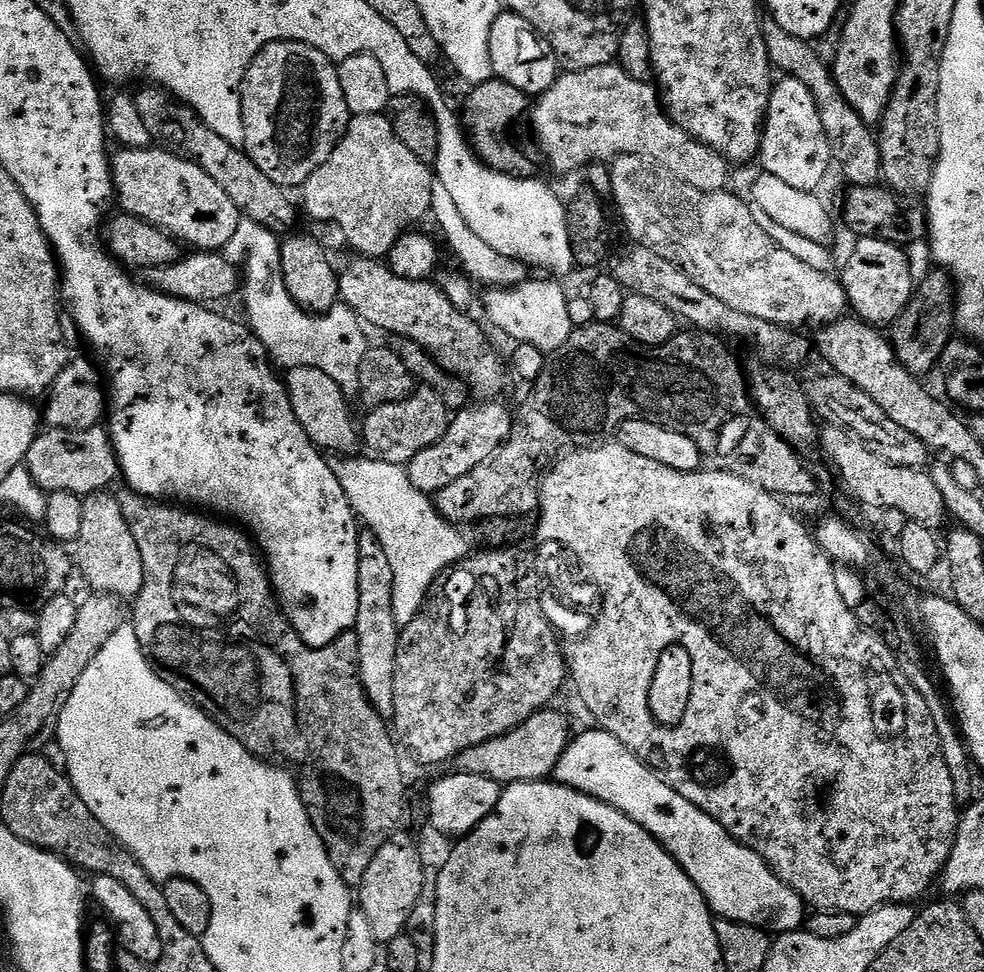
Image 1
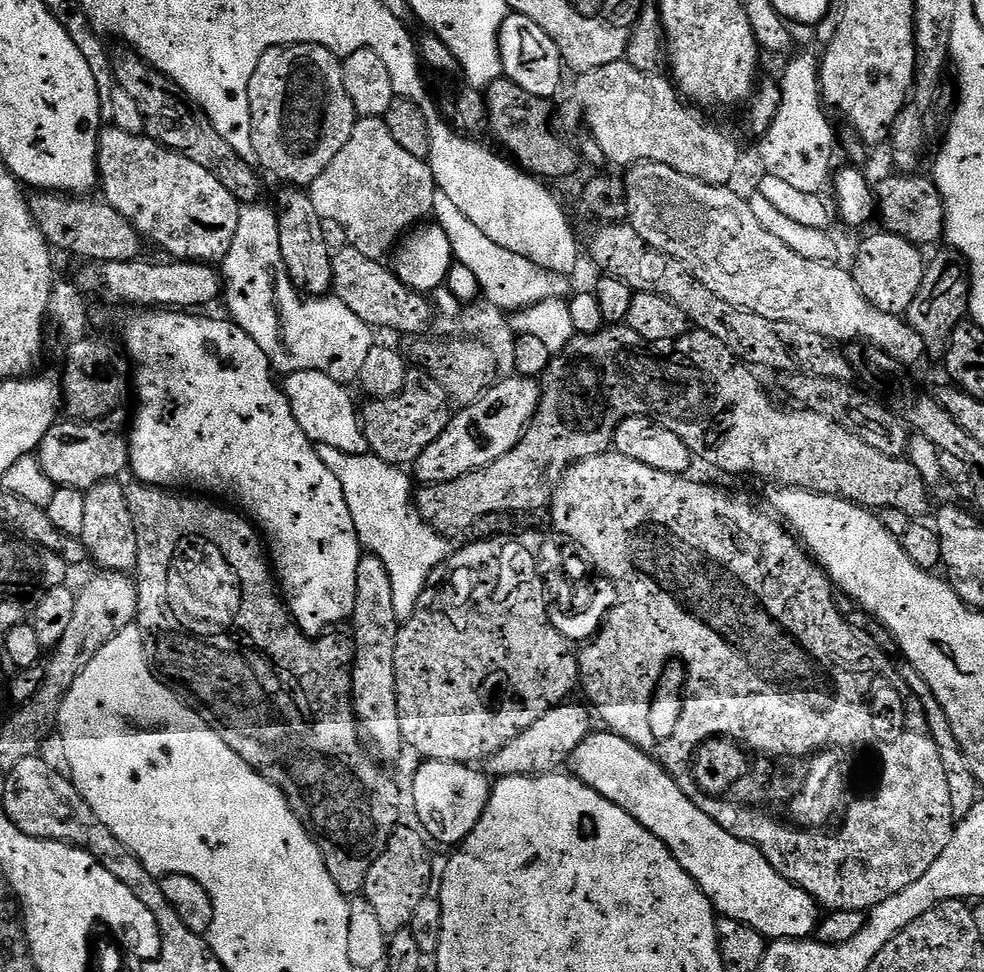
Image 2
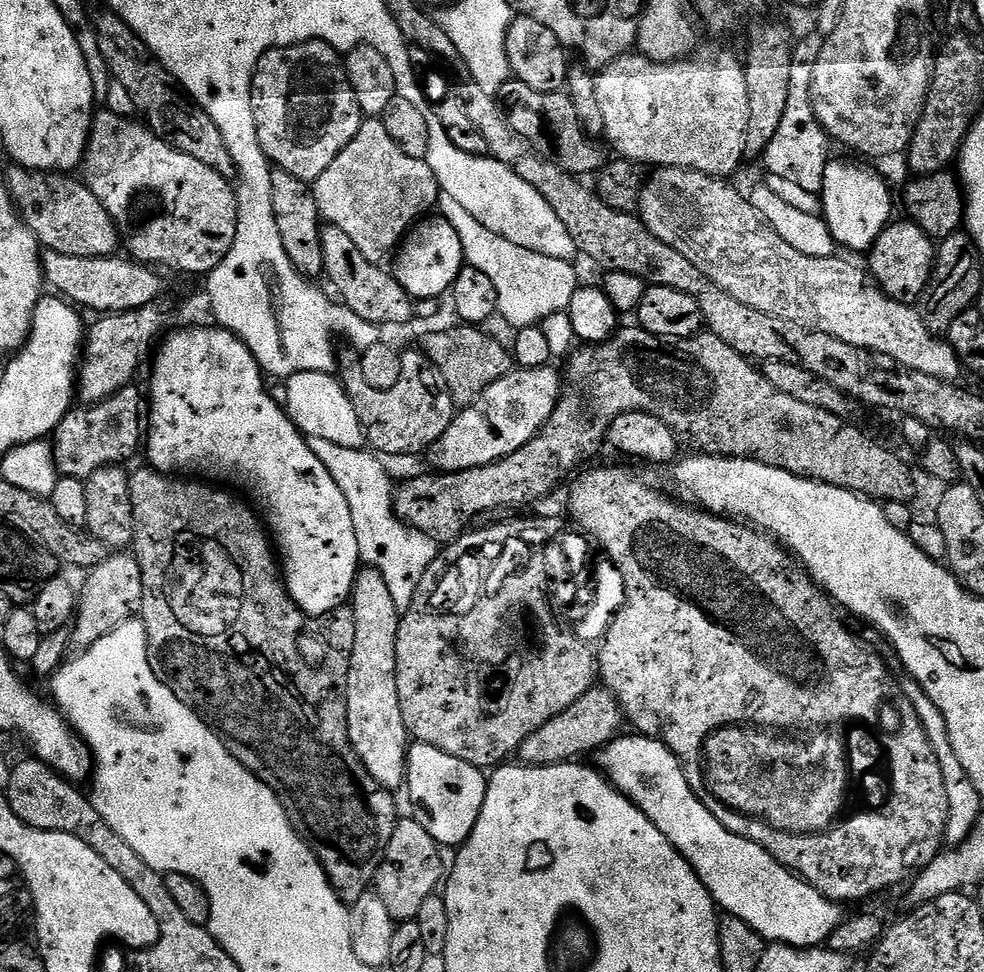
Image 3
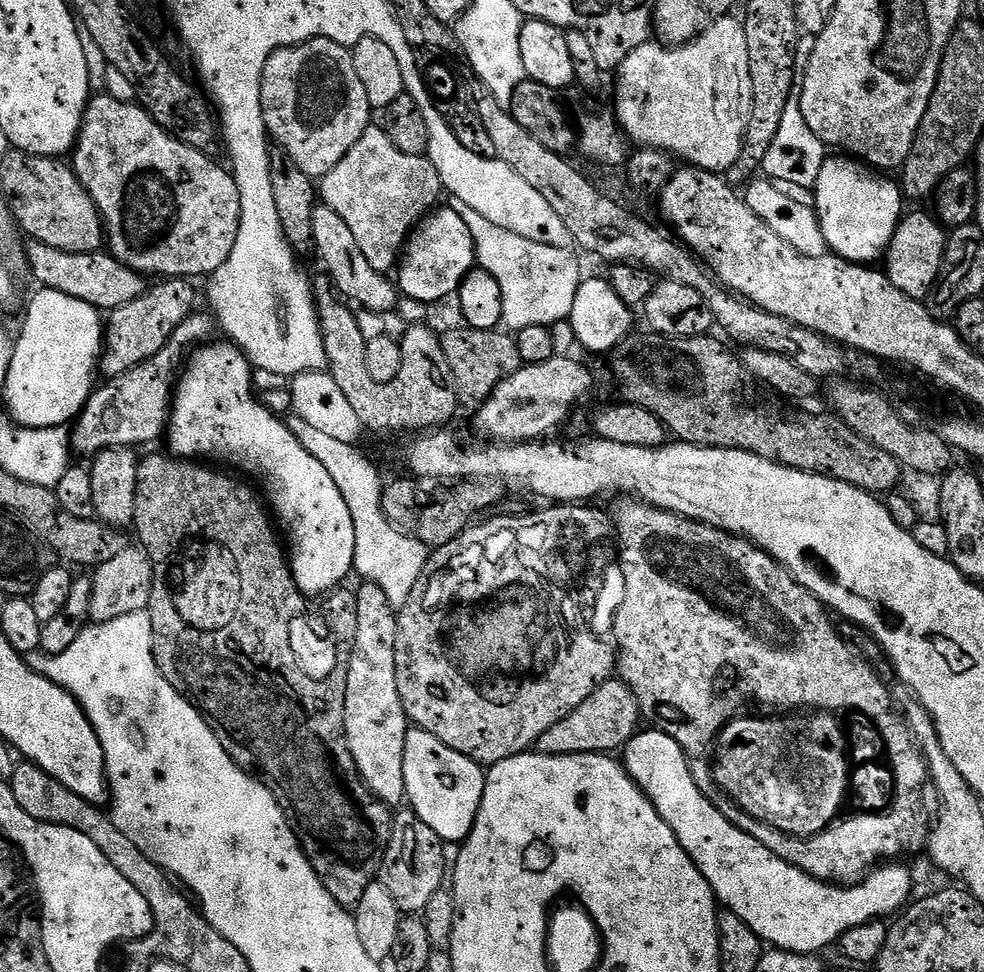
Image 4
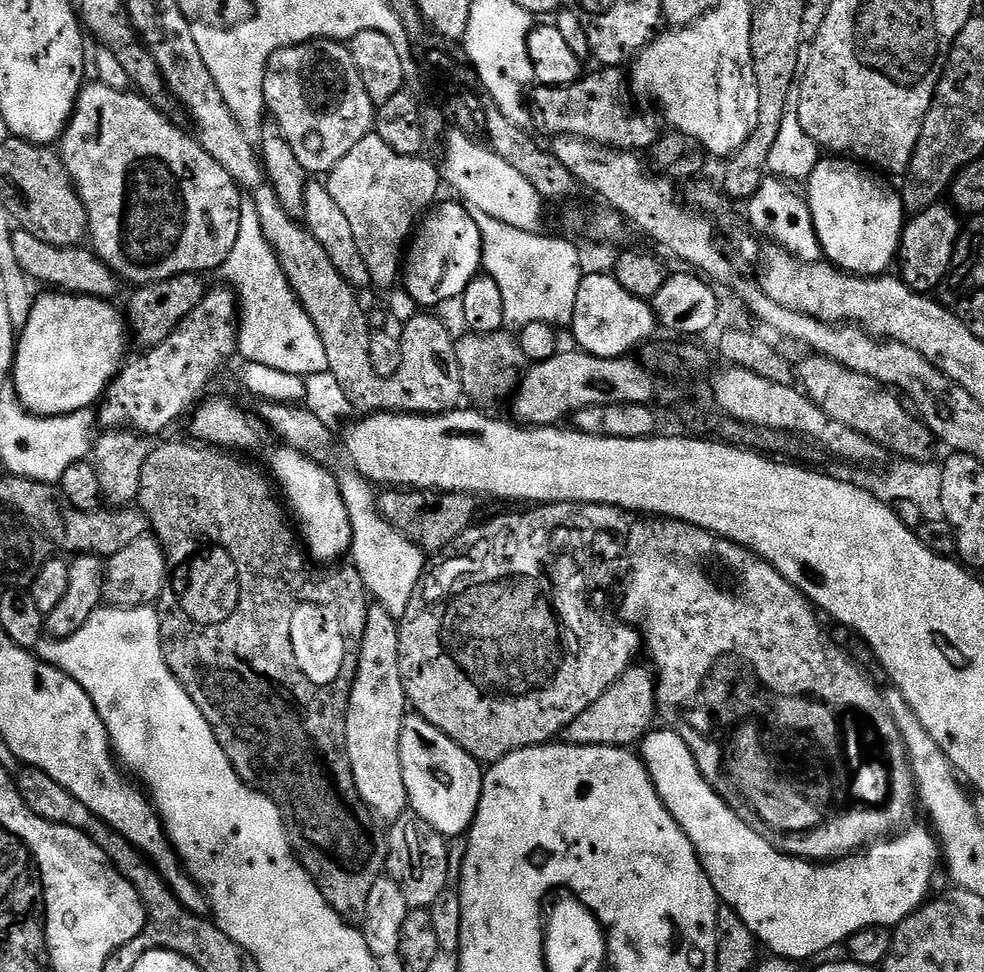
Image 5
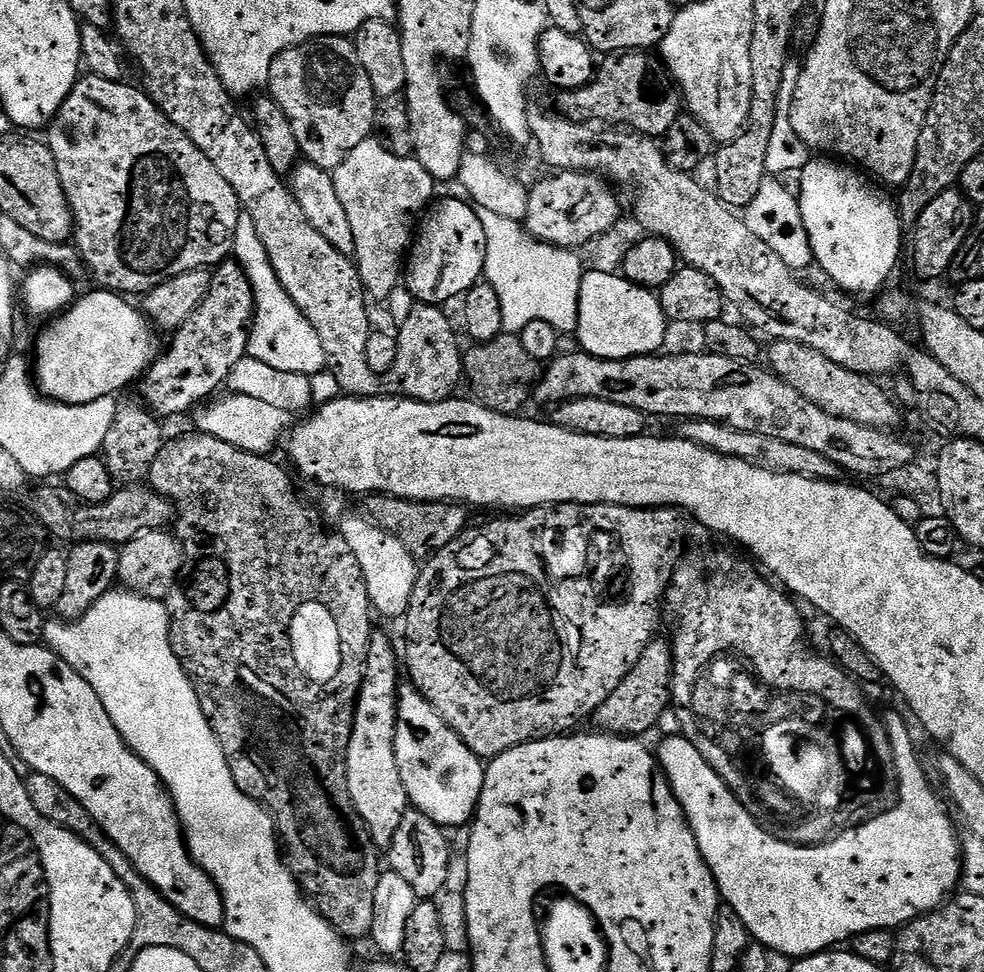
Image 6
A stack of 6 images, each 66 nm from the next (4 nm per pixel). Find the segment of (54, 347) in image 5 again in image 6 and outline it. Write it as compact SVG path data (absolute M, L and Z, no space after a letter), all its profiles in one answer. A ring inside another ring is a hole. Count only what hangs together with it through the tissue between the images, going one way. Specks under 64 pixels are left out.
M95 290L79 297L51 321L44 333L34 340L34 380L39 391L58 403L90 403L107 396L115 397L127 384L135 385L152 367L158 355L158 332L139 307L127 304L123 295Z

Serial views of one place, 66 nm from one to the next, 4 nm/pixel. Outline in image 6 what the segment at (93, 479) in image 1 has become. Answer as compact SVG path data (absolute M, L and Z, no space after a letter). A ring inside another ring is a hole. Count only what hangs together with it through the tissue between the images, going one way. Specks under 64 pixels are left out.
M234 258L216 265L212 272L212 285L198 310L182 322L182 326L171 333L172 345L161 351L152 367L139 381L138 389L144 397L143 403L157 416L180 416L183 412L191 413L197 406L203 405L209 398L215 397L228 383L228 376L242 357L247 355L248 338L251 332L252 318L255 312L253 288L245 272Z

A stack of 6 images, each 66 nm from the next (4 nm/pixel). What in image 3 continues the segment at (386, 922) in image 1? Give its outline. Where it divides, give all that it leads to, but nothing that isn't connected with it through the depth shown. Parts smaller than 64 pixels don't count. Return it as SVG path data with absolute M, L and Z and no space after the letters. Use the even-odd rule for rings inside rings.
M401 819L397 823L374 881L374 891L382 898L382 902L386 902L386 910L390 910L393 921L415 920L422 902L426 902L426 898L430 898L441 887L446 864L440 861L440 852L441 845L430 838L419 819Z

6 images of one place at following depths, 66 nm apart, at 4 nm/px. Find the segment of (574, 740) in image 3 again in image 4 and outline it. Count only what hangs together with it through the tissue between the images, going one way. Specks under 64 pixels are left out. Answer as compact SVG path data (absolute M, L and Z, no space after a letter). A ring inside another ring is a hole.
M619 678L606 681L578 710L566 714L558 726L550 726L534 746L544 756L573 756L574 754L616 754L619 753L641 731L642 717L638 698L632 688Z

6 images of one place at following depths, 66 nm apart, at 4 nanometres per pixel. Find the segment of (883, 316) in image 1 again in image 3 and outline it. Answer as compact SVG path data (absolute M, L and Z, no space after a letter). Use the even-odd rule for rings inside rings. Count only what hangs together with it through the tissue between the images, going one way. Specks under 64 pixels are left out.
M889 223L883 234L872 243L866 256L868 259L866 268L872 279L876 281L876 285L890 298L916 302L920 300L928 279L931 277L932 267L936 260L937 245L917 224L896 223Z

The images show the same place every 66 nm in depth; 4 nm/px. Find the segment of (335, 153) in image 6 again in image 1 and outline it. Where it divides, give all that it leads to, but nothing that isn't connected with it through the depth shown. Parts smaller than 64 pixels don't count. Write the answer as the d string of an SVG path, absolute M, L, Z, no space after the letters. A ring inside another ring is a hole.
M279 40L260 51L246 70L244 85L240 88L242 102L242 122L246 138L242 145L245 152L279 188L285 190L303 189L304 184L334 154L338 142L348 129L353 115L346 106L346 94L342 94L339 67L324 52L309 44L299 44L296 40Z

